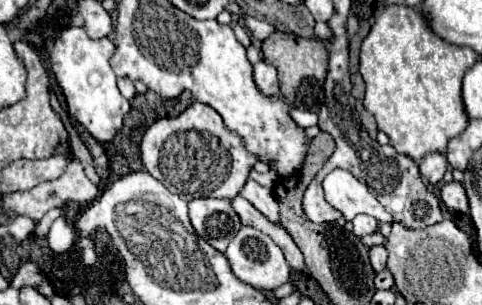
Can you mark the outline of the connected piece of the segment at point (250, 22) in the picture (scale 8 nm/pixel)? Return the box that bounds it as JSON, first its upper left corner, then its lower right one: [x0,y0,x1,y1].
[244,17,274,41]

